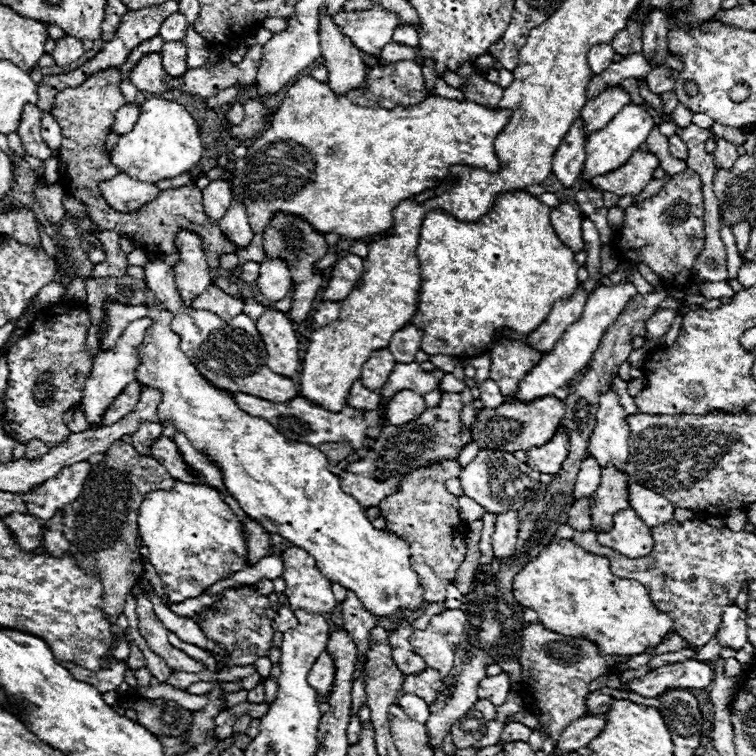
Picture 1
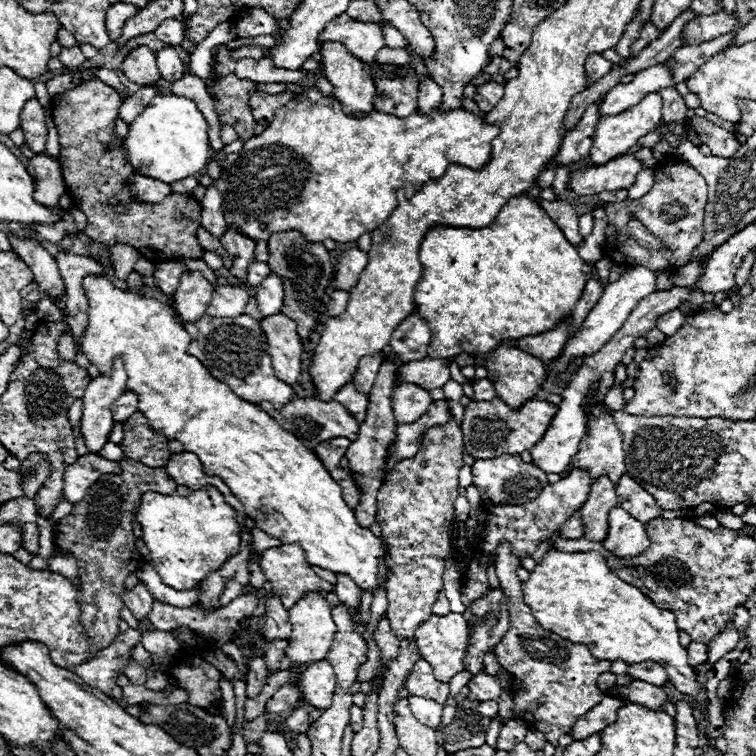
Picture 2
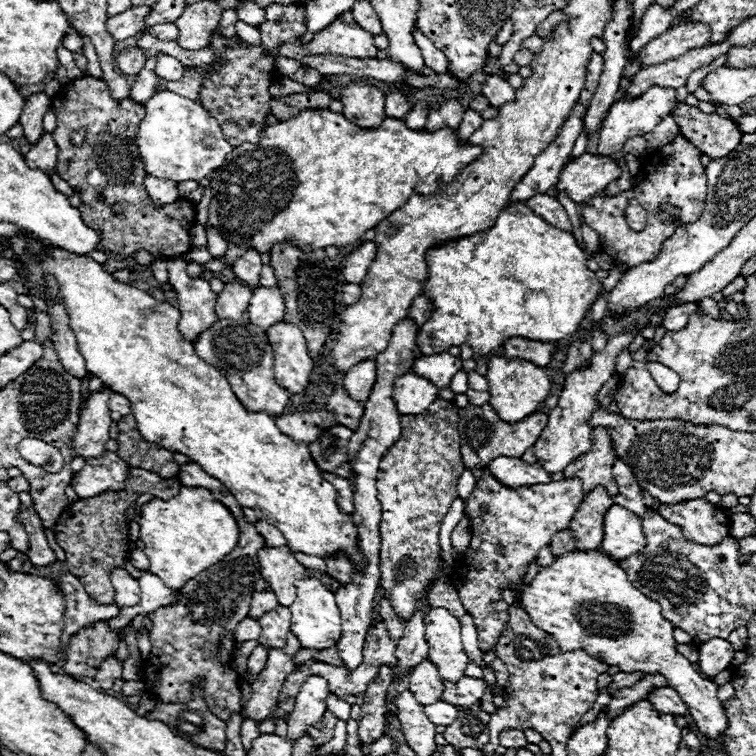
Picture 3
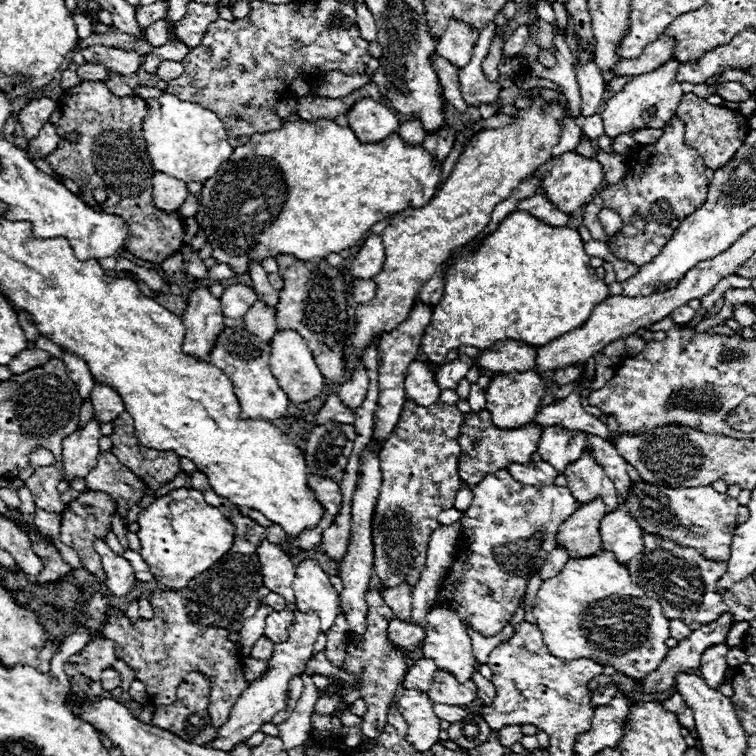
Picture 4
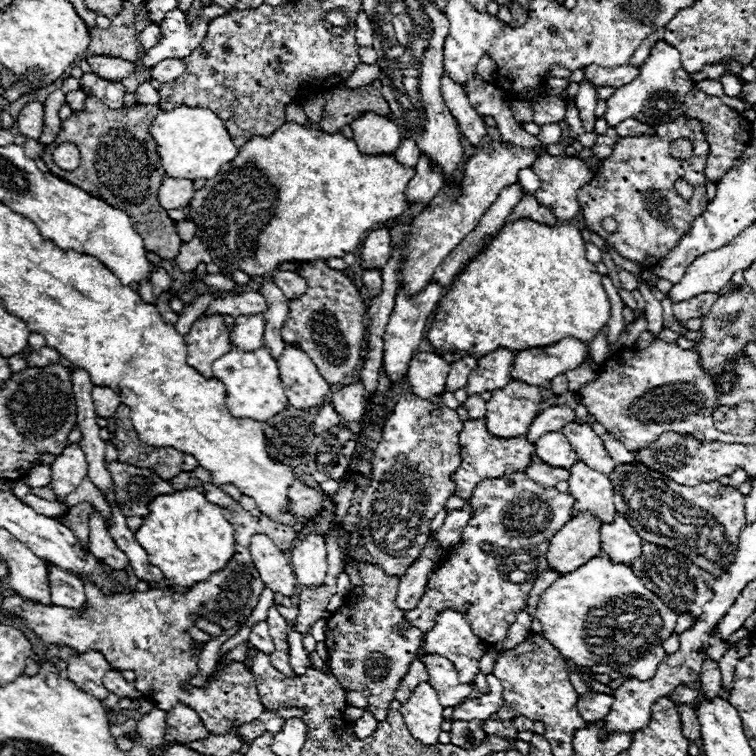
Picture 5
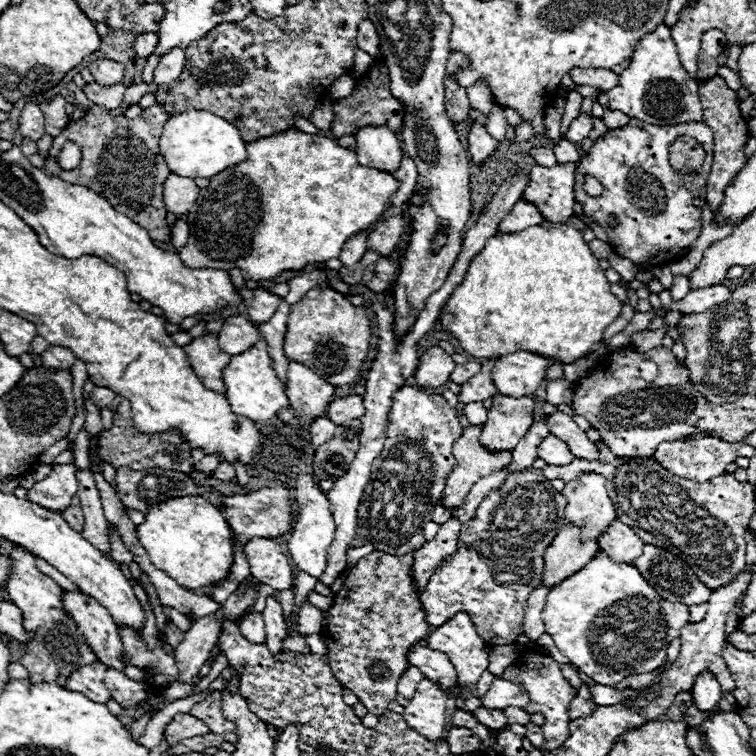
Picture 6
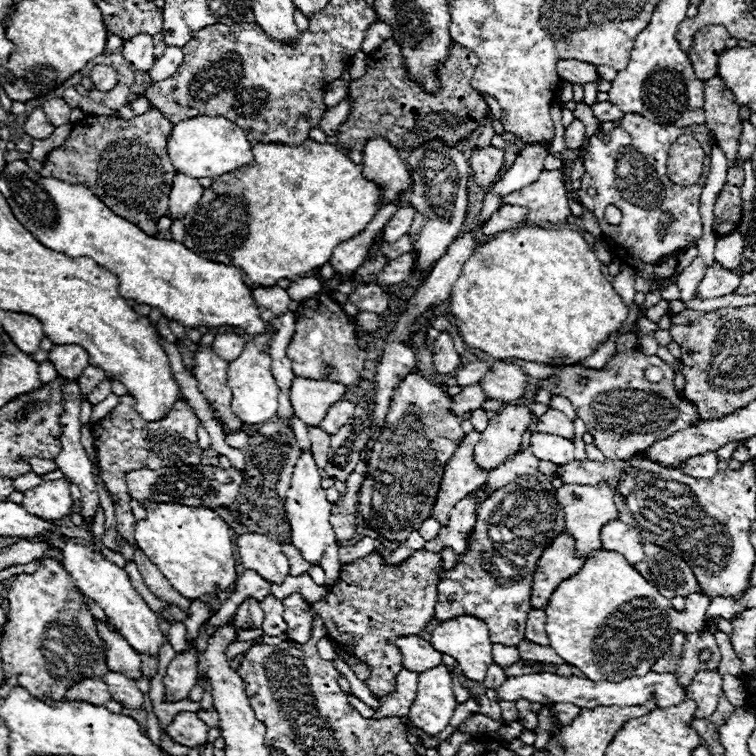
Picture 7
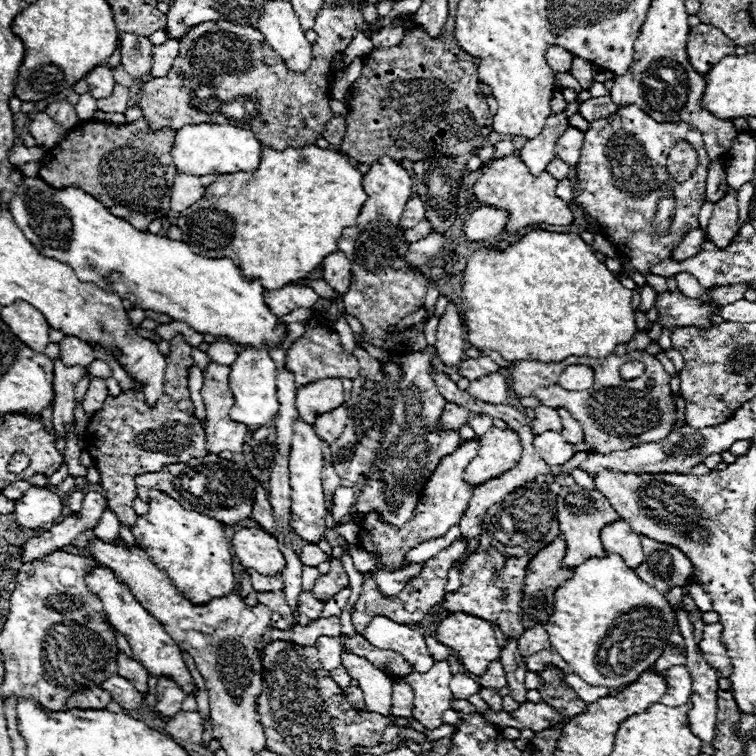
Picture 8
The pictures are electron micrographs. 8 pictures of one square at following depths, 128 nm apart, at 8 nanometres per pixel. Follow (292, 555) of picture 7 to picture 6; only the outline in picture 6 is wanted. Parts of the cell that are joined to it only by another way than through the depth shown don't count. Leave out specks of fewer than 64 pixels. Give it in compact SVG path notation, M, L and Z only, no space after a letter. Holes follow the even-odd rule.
M308 600L302 604L300 612L298 612L298 626L302 634L312 634L312 632L320 632L322 628L322 610L318 610L316 606L312 606Z

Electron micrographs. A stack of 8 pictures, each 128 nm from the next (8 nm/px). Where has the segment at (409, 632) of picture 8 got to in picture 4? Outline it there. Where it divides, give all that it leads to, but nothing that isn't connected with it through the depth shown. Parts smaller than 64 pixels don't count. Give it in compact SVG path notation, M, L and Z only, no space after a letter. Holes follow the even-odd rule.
M436 670L428 694L434 702L450 706L466 706L476 700L476 684L472 680L460 684L450 672Z

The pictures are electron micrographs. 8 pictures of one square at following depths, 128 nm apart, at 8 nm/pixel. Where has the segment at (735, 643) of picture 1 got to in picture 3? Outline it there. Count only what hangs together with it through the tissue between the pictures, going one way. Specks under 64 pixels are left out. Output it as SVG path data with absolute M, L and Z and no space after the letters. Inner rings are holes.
M710 638L708 642L700 644L698 652L700 652L700 658L698 658L700 672L704 672L708 678L714 678L724 668L728 668L734 656L734 648L730 646L728 640L722 640L722 638Z

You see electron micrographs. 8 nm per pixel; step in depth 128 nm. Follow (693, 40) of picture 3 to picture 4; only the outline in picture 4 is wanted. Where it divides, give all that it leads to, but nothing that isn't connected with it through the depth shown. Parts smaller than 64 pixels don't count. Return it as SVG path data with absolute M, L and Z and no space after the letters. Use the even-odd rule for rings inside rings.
M662 36L658 40L654 40L650 46L646 46L646 50L630 60L630 62L618 62L618 66L614 66L614 78L618 76L638 76L644 72L652 72L658 66L662 66L666 60L670 60L670 56L674 54L674 40L668 36Z

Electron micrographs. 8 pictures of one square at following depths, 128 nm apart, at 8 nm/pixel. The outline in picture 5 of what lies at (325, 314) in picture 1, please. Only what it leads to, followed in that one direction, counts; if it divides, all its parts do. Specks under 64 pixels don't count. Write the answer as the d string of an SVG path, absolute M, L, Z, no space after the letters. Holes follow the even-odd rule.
M364 270L364 272L362 272L362 282L364 282L364 286L368 286L374 294L380 294L380 286L382 286L380 270Z

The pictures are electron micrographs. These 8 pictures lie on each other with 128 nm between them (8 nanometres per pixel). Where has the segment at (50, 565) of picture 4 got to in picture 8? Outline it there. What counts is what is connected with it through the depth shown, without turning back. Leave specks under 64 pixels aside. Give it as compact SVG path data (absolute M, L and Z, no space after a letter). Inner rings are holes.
M118 652L118 674L124 676L126 680L130 680L134 684L134 688L140 694L146 696L146 692L148 692L148 676L150 674L148 674L148 670L140 662L136 662L136 660L128 658L126 654Z

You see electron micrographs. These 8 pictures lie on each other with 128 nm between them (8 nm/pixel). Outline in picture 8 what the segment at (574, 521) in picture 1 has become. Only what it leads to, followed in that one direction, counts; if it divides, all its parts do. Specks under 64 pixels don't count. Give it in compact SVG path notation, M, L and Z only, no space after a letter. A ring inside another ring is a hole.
M534 626L534 628L528 628L518 638L518 648L520 648L522 656L532 656L540 650L548 650L550 648L550 638L548 638L548 634L542 626Z

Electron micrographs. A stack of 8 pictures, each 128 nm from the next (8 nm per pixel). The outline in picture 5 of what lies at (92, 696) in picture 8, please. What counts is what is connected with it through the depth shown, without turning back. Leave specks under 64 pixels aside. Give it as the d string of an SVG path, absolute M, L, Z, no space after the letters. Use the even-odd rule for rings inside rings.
M84 652L78 658L72 658L68 662L66 678L74 682L80 690L92 694L98 700L104 700L108 696L108 690L102 684L102 676L110 670L110 664L100 652Z

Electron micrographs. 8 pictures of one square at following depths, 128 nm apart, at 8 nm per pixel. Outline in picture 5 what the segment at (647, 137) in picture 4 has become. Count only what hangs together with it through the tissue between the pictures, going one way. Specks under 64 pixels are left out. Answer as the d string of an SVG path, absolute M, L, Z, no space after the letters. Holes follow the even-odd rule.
M628 118L626 122L620 122L618 126L614 126L614 130L618 132L618 136L640 136L640 134L652 132L646 124L636 122L636 120L632 120L632 118Z

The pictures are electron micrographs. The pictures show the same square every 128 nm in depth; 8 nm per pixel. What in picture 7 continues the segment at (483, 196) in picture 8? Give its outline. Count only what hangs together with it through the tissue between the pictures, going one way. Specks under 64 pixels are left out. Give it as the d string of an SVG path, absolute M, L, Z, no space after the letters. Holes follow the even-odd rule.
M484 148L482 152L472 152L470 166L474 170L474 182L488 190L500 180L500 170L504 168L504 150L498 148ZM542 170L534 186L516 190L502 198L504 204L528 208L526 220L530 222L560 222L570 216L566 190L562 186L560 170Z

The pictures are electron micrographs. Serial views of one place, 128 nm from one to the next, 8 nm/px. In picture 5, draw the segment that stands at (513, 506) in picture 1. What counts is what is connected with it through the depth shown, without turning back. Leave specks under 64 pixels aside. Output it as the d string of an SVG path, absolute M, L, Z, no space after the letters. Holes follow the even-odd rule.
M544 462L540 464L530 464L526 468L526 474L538 482L538 484L544 484L544 486L554 486L558 480L568 480L570 478L570 470L562 470L562 468L554 468L554 466L548 466Z

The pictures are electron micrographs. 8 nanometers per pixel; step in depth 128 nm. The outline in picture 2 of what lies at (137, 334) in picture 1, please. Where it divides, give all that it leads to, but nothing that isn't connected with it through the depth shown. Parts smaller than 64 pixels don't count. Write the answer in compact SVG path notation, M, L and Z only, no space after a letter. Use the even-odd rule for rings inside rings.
M114 360L114 372L110 376L94 378L84 390L84 410L80 418L80 432L88 452L100 452L108 442L112 430L112 402L124 394L128 374L122 360Z

